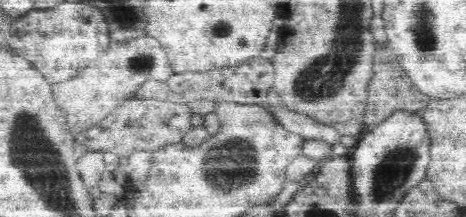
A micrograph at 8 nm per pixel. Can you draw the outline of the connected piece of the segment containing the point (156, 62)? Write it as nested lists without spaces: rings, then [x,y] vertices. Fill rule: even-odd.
[[[146,34],[144,38],[136,38],[130,42],[111,42],[112,44],[106,48],[104,56],[94,60],[94,64],[90,64],[90,68],[84,70],[84,74],[80,78],[52,86],[58,108],[64,112],[70,112],[70,114],[66,114],[66,120],[74,134],[78,134],[78,130],[90,128],[92,124],[96,124],[98,120],[108,116],[114,110],[114,106],[118,106],[122,100],[126,100],[128,92],[132,88],[136,88],[138,84],[142,84],[146,80],[166,82],[166,80],[170,80],[172,74],[177,73],[174,72],[162,43],[152,35]]]

